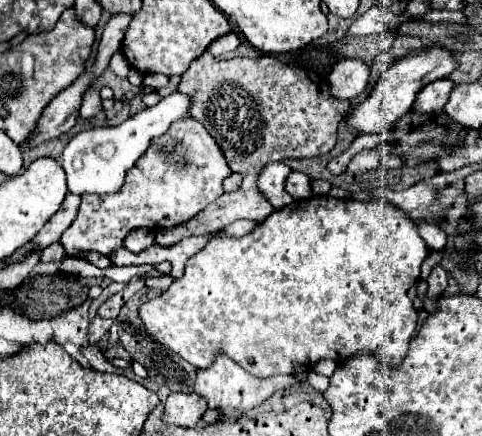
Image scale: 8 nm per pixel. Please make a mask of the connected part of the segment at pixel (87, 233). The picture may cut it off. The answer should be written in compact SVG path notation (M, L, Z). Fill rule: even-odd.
M186 116L176 120L172 128L150 142L146 154L138 158L138 164L126 172L124 186L110 196L82 196L82 204L74 224L62 234L60 242L66 254L74 252L100 252L108 256L120 248L124 236L134 228L168 228L182 224L202 212L224 190L222 180L230 176L222 150L214 138L206 132L200 120Z

